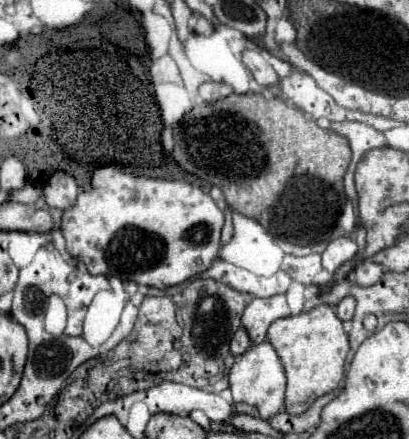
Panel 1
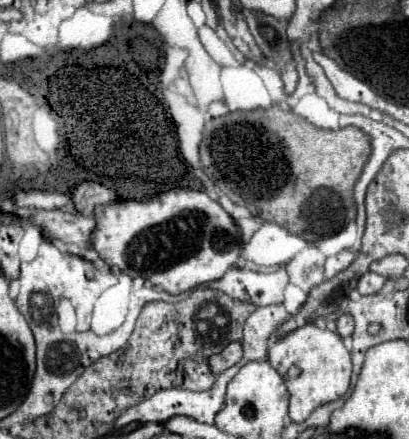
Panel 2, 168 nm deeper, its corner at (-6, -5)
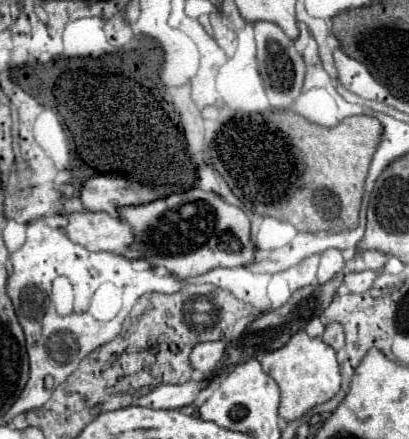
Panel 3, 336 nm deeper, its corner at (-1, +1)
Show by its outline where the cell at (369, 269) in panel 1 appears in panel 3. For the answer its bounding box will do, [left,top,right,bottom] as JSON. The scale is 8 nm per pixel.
[344,270,376,294]

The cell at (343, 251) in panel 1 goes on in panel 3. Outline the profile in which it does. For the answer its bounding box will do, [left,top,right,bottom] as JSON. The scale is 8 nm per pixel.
[318,248,344,284]

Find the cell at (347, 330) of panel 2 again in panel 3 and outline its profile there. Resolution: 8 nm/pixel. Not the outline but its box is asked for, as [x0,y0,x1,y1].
[322,322,344,350]

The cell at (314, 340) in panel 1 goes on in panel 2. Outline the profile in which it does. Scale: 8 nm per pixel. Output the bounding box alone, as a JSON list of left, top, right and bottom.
[267,324,351,422]

